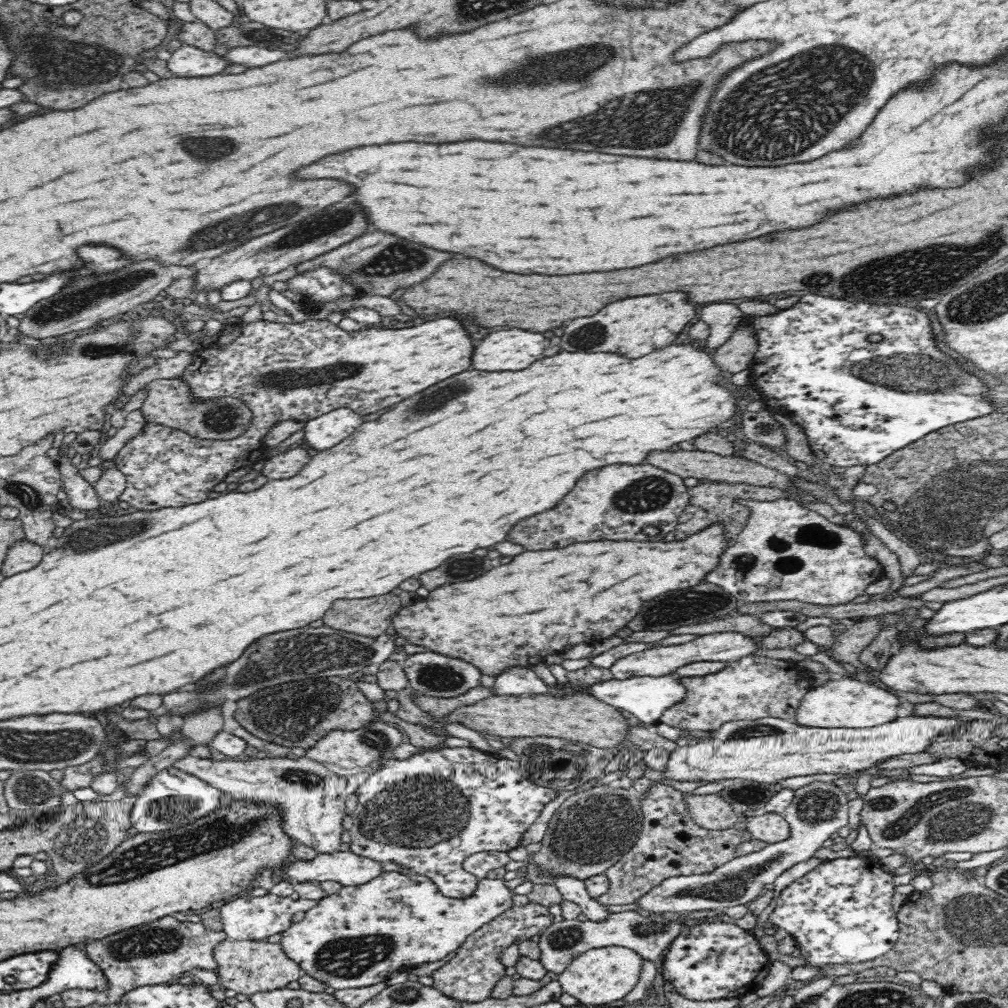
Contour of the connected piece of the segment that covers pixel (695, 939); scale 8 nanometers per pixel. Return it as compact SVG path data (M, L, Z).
M700 922L693 927L682 928L668 947L663 978L669 980L678 994L687 1000L751 996L768 976L772 964L752 932L744 931L735 923Z

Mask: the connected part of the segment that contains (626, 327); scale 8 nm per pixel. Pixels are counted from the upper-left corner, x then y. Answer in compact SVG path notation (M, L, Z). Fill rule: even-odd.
M682 292L652 294L642 298L626 298L620 302L608 304L594 316L570 320L562 334L562 350L566 352L616 352L626 358L640 358L652 350L672 344L682 328L696 318L696 304L686 300Z

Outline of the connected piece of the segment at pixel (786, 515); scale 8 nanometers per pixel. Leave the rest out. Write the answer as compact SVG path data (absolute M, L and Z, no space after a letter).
M778 499L775 501L744 501L743 502L750 510L750 518L746 523L746 526L742 529L742 532L738 534L733 544L730 544L722 554L720 554L720 560L718 560L718 566L712 568L710 572L706 572L704 576L704 582L713 585L721 586L724 590L733 594L739 603L757 603L757 602L774 602L775 600L800 600L800 602L808 602L808 604L820 604L820 605L839 605L849 603L854 598L862 596L864 588L874 584L877 580L885 579L884 571L880 567L880 563L875 558L872 558L865 552L864 541L862 541L862 535L858 531L846 526L846 524L839 525L829 522L824 516L808 509L804 504L798 502L796 499Z

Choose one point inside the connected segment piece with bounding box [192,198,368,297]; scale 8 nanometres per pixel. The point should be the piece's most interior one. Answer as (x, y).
(264, 256)

